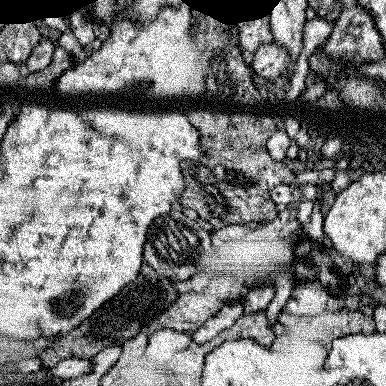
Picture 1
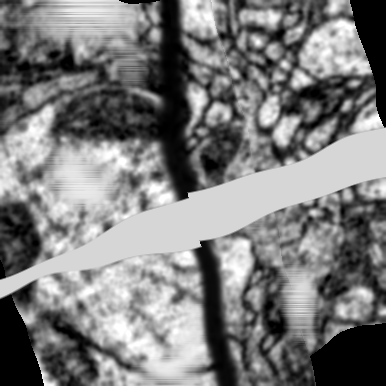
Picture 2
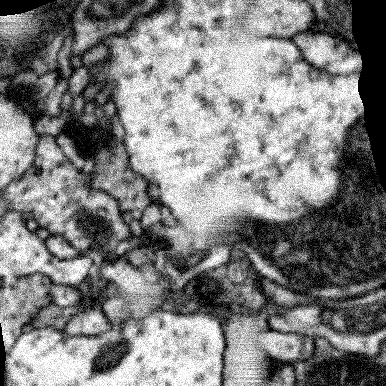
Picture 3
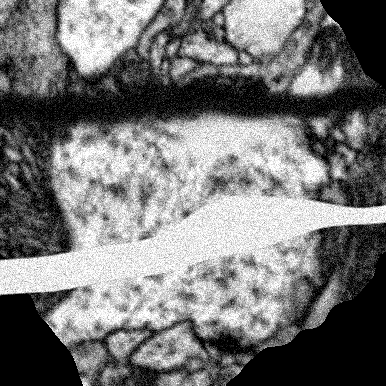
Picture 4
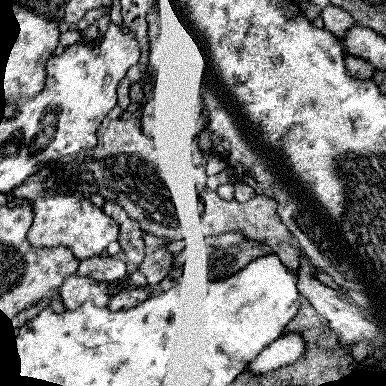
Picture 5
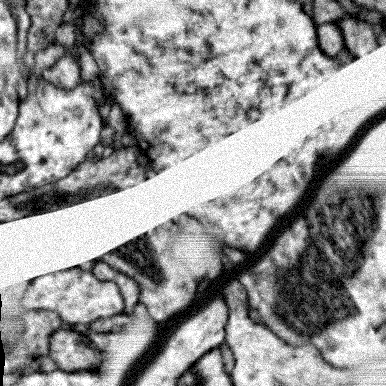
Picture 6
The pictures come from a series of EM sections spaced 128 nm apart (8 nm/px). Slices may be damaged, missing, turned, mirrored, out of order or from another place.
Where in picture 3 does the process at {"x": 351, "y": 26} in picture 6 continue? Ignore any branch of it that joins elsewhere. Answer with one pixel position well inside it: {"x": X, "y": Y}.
{"x": 274, "y": 15}

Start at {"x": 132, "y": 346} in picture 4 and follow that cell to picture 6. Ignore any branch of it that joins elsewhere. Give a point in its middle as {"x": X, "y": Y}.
{"x": 330, "y": 40}

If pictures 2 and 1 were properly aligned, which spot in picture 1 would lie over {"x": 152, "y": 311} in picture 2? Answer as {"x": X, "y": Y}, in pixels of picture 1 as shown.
{"x": 66, "y": 125}

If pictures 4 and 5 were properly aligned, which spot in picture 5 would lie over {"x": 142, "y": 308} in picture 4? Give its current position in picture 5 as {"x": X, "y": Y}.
{"x": 336, "y": 93}

